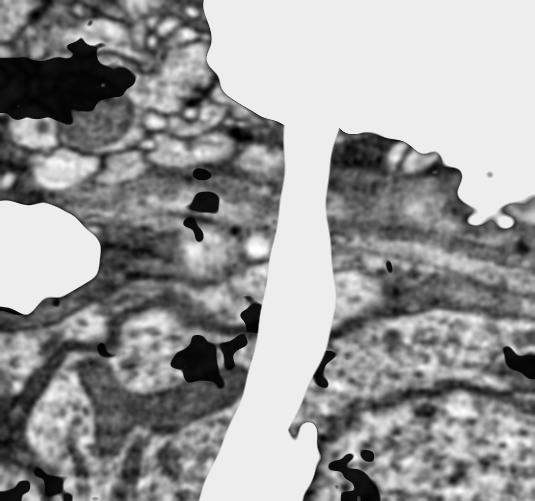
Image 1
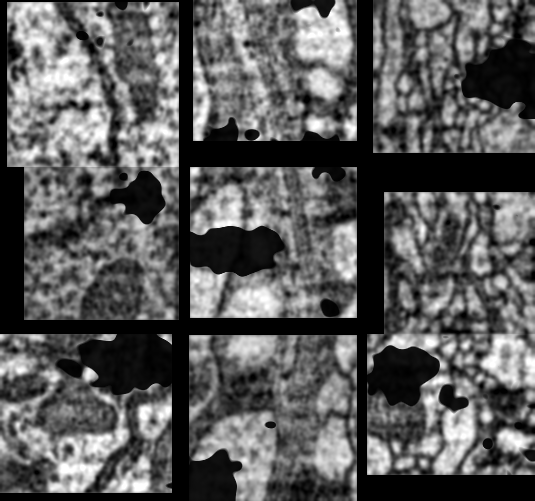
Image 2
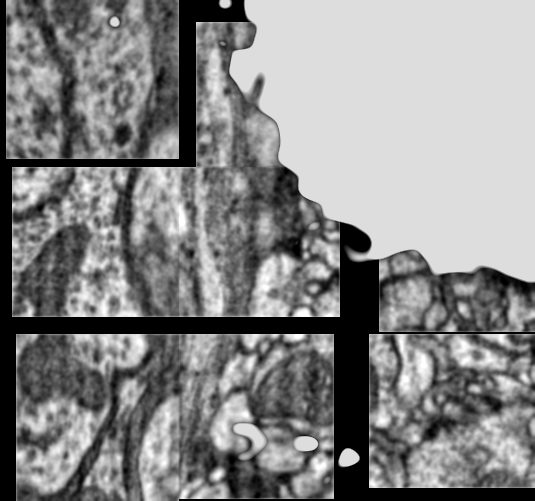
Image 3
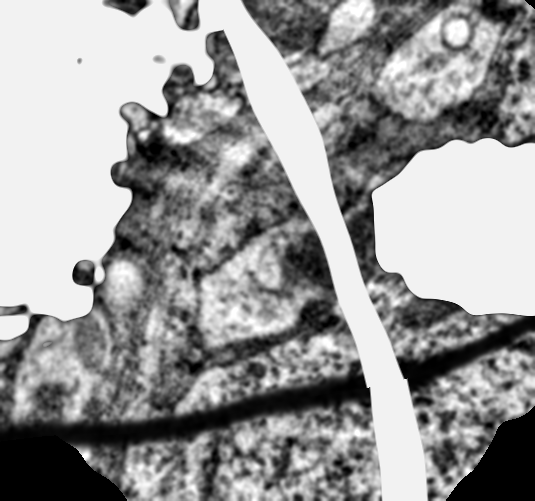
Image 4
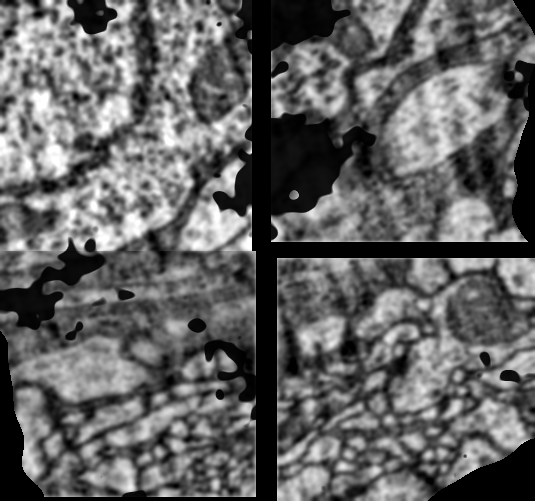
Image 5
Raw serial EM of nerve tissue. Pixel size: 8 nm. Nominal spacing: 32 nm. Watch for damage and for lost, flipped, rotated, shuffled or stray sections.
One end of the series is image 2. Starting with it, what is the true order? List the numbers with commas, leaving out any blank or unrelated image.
2, 5, 1, 3, 4

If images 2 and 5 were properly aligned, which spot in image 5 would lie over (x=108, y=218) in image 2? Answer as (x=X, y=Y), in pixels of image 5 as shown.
(x=151, y=106)

